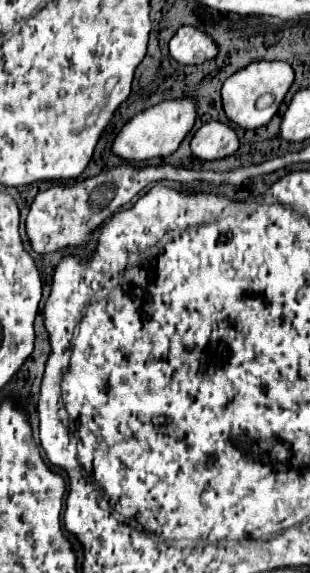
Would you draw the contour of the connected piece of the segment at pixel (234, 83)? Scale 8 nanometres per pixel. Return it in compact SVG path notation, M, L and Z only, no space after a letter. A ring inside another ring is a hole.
M254 61L248 67L236 71L232 77L228 77L224 81L224 87L222 87L224 113L232 123L240 125L242 129L258 129L258 127L266 125L276 115L278 105L286 97L292 83L294 83L294 69L290 67L290 63L284 63L284 61ZM264 93L272 93L276 97L276 101L274 101L274 105L270 105L266 109L258 109L256 101Z

